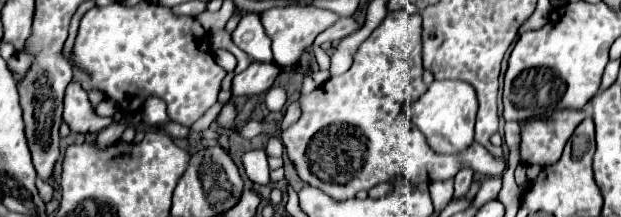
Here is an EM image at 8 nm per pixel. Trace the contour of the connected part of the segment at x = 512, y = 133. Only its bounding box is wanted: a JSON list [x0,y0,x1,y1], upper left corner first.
[504,121,521,170]

